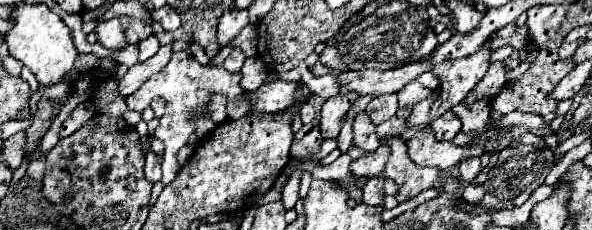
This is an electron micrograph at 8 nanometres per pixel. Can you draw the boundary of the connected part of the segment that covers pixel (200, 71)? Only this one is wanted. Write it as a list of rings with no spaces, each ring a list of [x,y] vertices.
[[[180,51],[180,53],[172,53],[170,63],[162,71],[152,75],[138,91],[134,91],[132,95],[126,97],[126,105],[132,111],[144,111],[146,107],[150,107],[150,101],[154,97],[162,97],[166,101],[166,113],[162,115],[162,119],[154,131],[154,137],[158,137],[166,145],[166,149],[164,149],[164,175],[162,175],[164,185],[168,181],[172,181],[176,177],[176,173],[180,171],[180,165],[176,161],[176,153],[180,147],[186,145],[188,137],[194,133],[196,121],[200,117],[212,115],[210,103],[212,103],[214,95],[226,97],[228,119],[240,119],[246,113],[250,113],[250,101],[246,99],[246,89],[242,89],[240,79],[242,79],[240,73],[228,73],[222,67],[200,65],[192,53]]]

